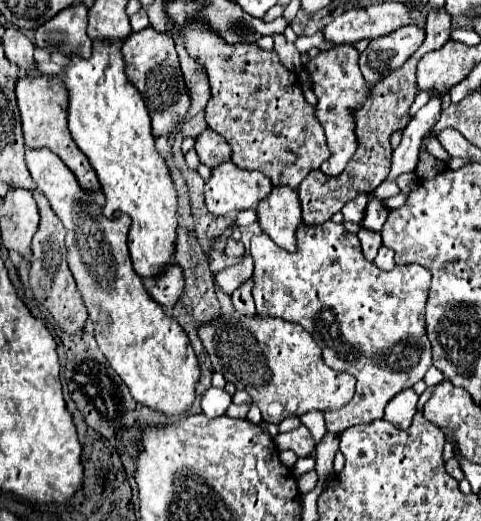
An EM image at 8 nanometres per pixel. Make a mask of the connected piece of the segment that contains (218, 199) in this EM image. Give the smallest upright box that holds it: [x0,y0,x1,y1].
[204,161,272,215]

